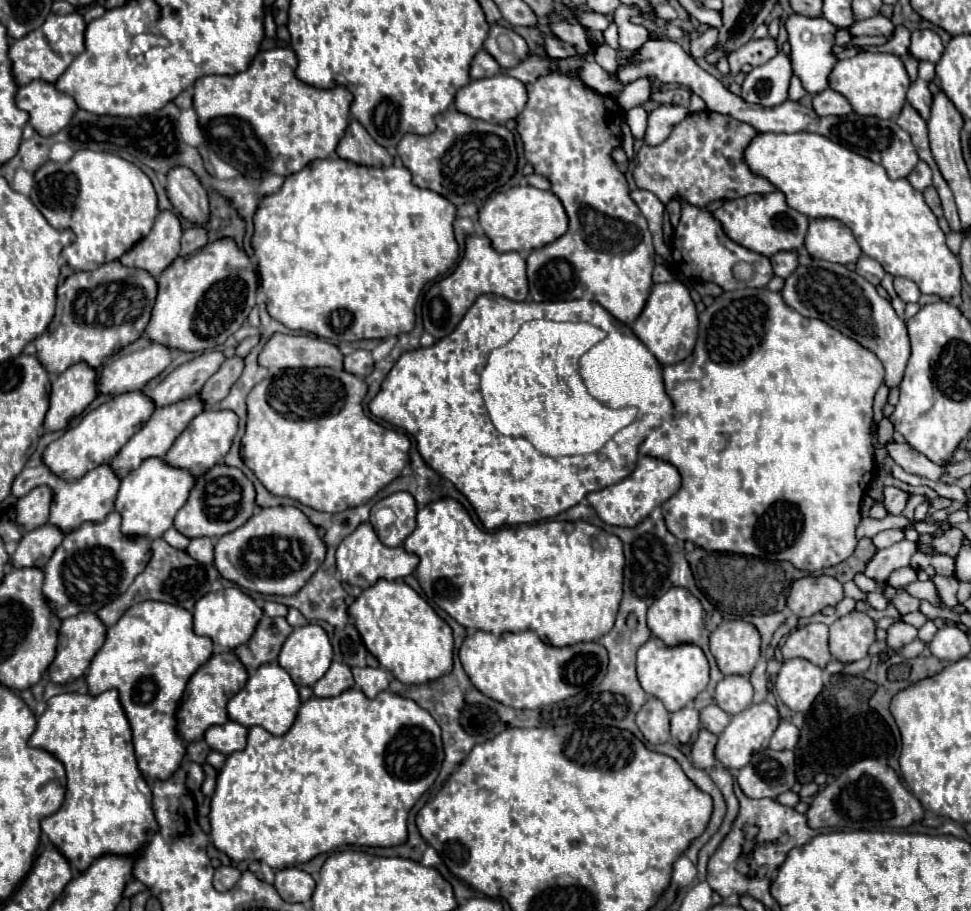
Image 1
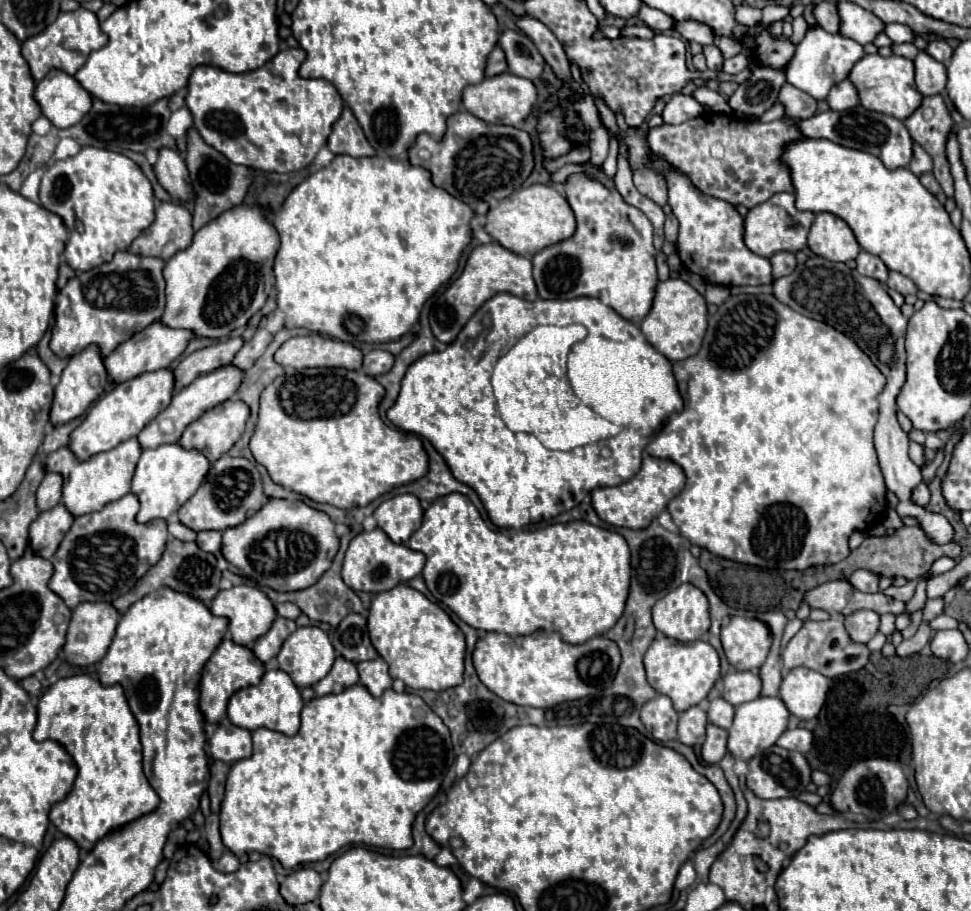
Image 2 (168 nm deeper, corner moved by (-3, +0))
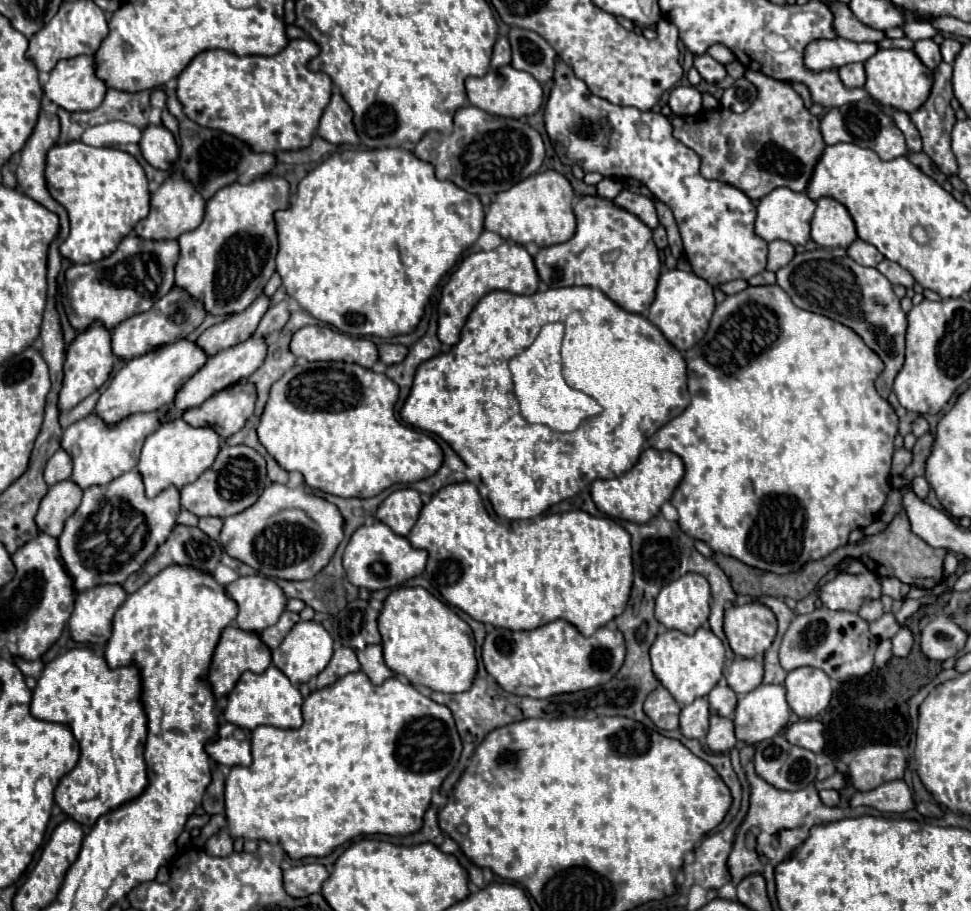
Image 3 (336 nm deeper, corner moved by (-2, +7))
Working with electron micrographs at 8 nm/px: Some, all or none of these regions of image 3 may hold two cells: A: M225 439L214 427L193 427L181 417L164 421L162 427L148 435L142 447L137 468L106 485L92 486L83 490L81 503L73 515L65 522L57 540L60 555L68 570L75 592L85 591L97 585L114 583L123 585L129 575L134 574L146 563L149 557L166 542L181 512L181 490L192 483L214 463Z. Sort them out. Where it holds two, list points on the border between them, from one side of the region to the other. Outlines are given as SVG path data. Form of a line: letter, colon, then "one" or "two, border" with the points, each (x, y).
A: two, border (135, 469), (141, 474), (147, 497), (154, 496), (168, 485), (175, 485), (180, 490)

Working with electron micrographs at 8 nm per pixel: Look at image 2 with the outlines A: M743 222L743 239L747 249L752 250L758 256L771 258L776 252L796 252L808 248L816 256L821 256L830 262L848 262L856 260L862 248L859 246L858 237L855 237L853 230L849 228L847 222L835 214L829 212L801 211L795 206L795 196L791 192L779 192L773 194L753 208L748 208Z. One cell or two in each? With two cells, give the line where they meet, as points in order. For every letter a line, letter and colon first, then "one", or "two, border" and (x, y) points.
A: two, border (816, 214), (807, 234), (808, 244)

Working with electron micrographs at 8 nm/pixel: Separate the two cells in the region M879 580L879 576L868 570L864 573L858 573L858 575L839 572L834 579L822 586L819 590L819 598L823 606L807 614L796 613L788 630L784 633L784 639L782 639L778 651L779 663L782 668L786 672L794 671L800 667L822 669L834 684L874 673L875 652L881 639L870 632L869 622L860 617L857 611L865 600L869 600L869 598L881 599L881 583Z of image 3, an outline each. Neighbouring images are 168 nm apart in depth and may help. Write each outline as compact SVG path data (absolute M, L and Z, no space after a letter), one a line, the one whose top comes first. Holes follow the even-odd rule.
M872 571L850 574L839 572L819 590L823 606L832 610L857 612L865 600L881 599L879 576Z
M826 606L815 609L807 614L795 614L792 622L784 633L784 639L780 643L778 656L779 663L786 672L794 671L800 667L815 667L822 669L832 683L845 682L852 678L860 678L875 671L875 652L880 638L870 632L870 624L860 617L858 612L832 610Z

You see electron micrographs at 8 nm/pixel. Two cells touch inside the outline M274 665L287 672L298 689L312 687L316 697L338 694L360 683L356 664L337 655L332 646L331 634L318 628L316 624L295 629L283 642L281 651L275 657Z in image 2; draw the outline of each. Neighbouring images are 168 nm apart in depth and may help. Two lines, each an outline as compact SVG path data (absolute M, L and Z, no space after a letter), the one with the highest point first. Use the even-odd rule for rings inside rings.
M312 624L298 627L285 639L281 651L275 657L274 665L283 672L287 672L293 683L301 690L306 687L313 687L319 680L322 680L333 667L336 657L337 653L332 646L331 634L318 628L316 624Z
M337 655L329 673L314 684L312 689L315 691L316 697L321 697L327 694L338 694L357 683L360 683L360 678L356 664Z

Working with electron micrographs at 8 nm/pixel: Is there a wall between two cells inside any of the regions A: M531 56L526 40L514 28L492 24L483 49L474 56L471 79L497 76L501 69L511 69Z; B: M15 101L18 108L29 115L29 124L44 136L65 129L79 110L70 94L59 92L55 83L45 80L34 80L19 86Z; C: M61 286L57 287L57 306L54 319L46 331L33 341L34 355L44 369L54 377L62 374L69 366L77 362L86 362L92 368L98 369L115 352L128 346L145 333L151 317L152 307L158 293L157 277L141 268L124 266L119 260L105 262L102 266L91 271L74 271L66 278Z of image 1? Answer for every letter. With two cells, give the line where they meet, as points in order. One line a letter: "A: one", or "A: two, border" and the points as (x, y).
A: two, border (483, 49), (494, 58), (501, 68)
B: one
C: one

